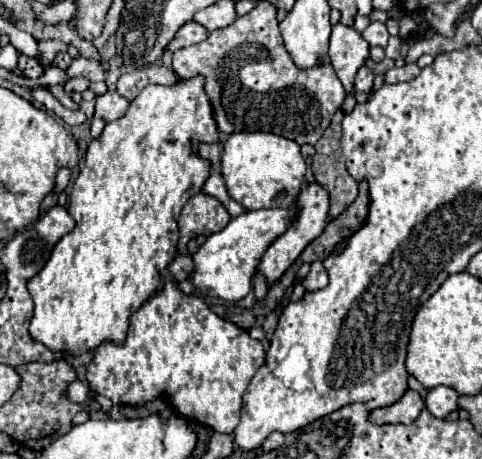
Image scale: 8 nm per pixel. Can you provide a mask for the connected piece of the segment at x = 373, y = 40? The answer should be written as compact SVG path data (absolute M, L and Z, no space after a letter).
M373 21L373 23L369 23L367 29L363 31L363 39L365 39L371 47L375 47L375 45L379 45L379 47L387 47L389 31L387 31L385 23L381 23L381 21Z

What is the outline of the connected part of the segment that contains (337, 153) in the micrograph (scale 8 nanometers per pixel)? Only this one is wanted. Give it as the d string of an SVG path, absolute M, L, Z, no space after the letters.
M353 95L347 97L347 101L343 103L343 107L335 113L331 125L325 129L323 137L315 143L315 155L313 155L313 163L311 163L311 169L313 169L313 175L315 179L329 191L329 197L331 197L331 211L329 215L331 217L337 217L339 213L343 213L343 209L357 197L357 181L349 175L347 167L345 167L345 161L343 161L343 153L341 153L341 145L339 145L339 139L341 139L341 121L343 117L353 109L357 101L353 99Z

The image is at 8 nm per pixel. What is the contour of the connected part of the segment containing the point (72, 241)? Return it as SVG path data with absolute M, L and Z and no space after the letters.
M195 75L187 81L177 81L173 85L147 85L131 103L127 113L113 121L107 123L105 129L101 131L101 135L97 139L91 139L89 147L87 147L87 155L85 155L85 165L79 173L79 177L73 183L73 191L69 197L69 215L75 219L75 229L71 233L67 233L65 237L61 237L61 241L55 245L47 265L27 283L29 293L33 297L35 303L35 315L31 319L29 325L29 333L35 341L41 341L43 345L47 345L49 349L55 351L65 351L69 355L81 355L85 351L91 351L95 347L99 347L99 343L103 341L115 341L115 343L123 343L125 335L127 335L127 327L129 327L129 315L135 313L159 287L161 277L167 271L167 265L173 261L175 249L177 249L177 241L179 241L179 225L177 219L181 215L183 205L197 193L203 191L203 185L207 181L207 177L211 175L213 167L211 161L199 157L197 149L199 143L217 143L219 141L219 129L217 129L217 121L213 115L213 105L205 93L205 77L203 75Z

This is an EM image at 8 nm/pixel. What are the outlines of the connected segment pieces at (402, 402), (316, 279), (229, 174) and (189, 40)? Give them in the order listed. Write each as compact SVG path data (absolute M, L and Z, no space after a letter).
M407 391L395 405L373 409L369 413L369 421L375 425L387 425L387 423L411 423L419 413L425 409L423 399L417 391Z
M317 259L311 263L311 271L309 275L301 281L301 285L307 289L307 291L317 291L317 289L323 289L327 285L327 271L323 269L323 263Z
M241 131L231 133L223 145L221 175L229 195L245 209L287 209L301 191L305 163L295 141L263 131Z
M189 21L173 37L173 41L169 43L169 51L177 51L181 47L187 47L187 45L193 45L193 43L201 43L208 35L209 31L203 25L195 23L195 21Z

